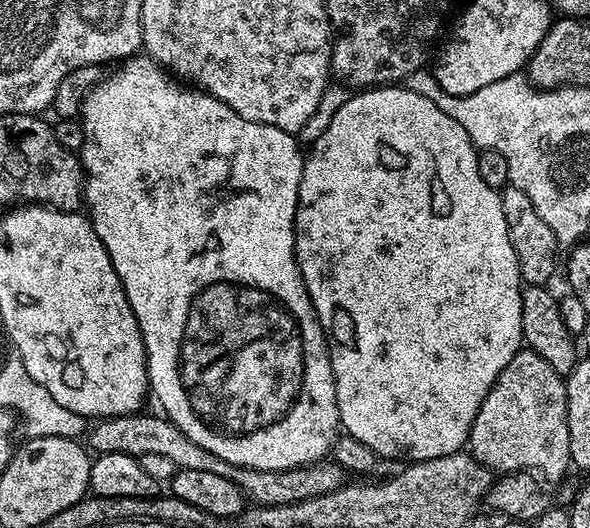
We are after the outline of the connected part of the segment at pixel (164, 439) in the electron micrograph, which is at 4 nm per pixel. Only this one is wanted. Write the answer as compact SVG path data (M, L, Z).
M138 411L122 417L102 417L94 420L90 424L93 426L89 429L88 448L97 455L118 453L138 459L143 455L164 455L167 459L171 459L171 463L175 463L178 469L215 471L215 475L223 475L234 481L245 493L246 498L258 506L299 503L312 497L327 495L346 484L346 471L332 459L318 461L316 465L304 465L298 469L283 471L241 469L238 465L232 465L211 455L211 451L199 447L199 443L191 443L191 439L187 439L187 435L183 435L183 431L179 431L179 427L175 427L175 423L168 417L158 415L156 412L155 414L145 412Z

